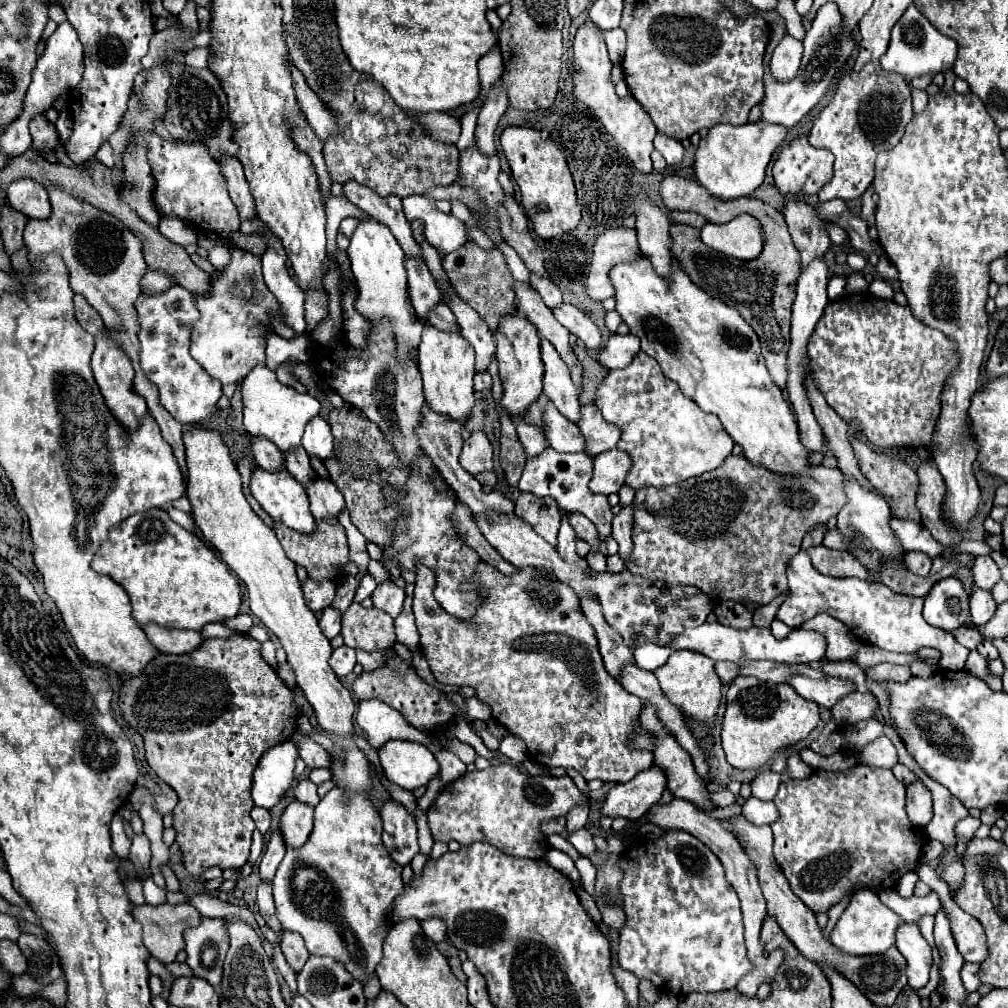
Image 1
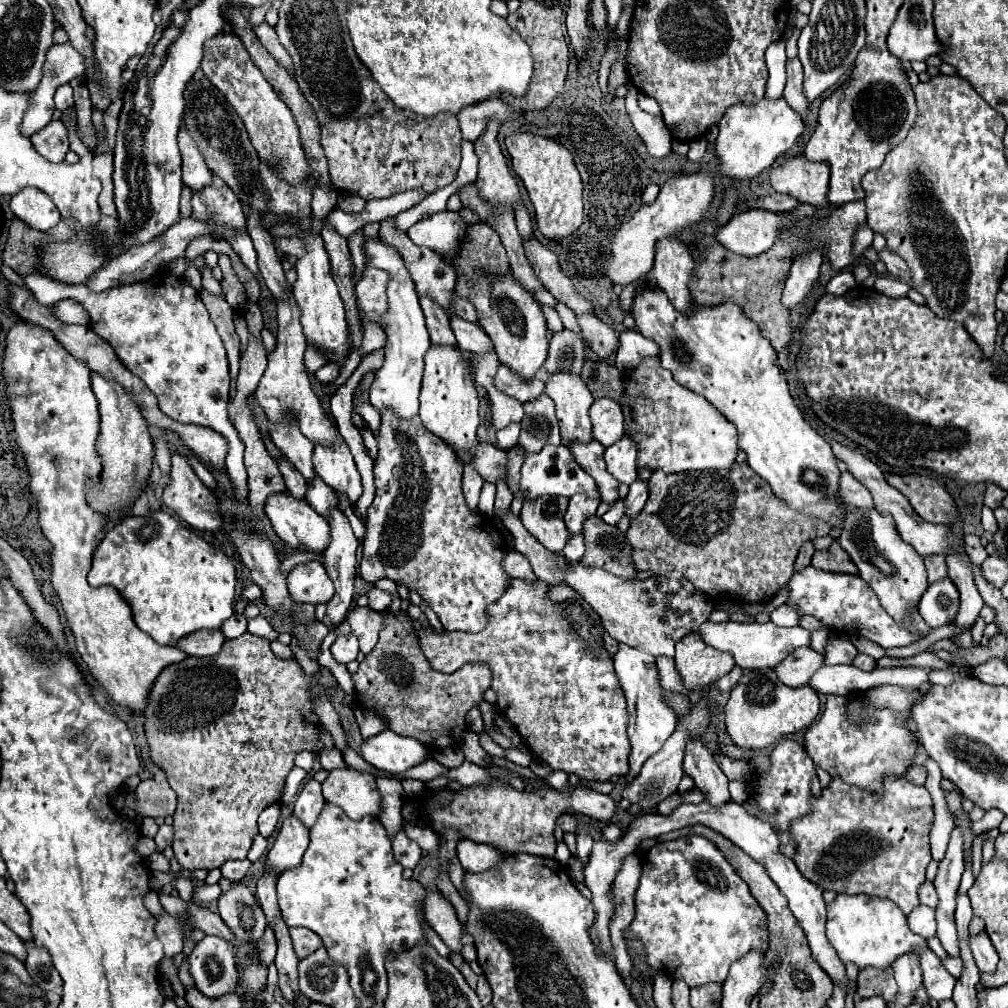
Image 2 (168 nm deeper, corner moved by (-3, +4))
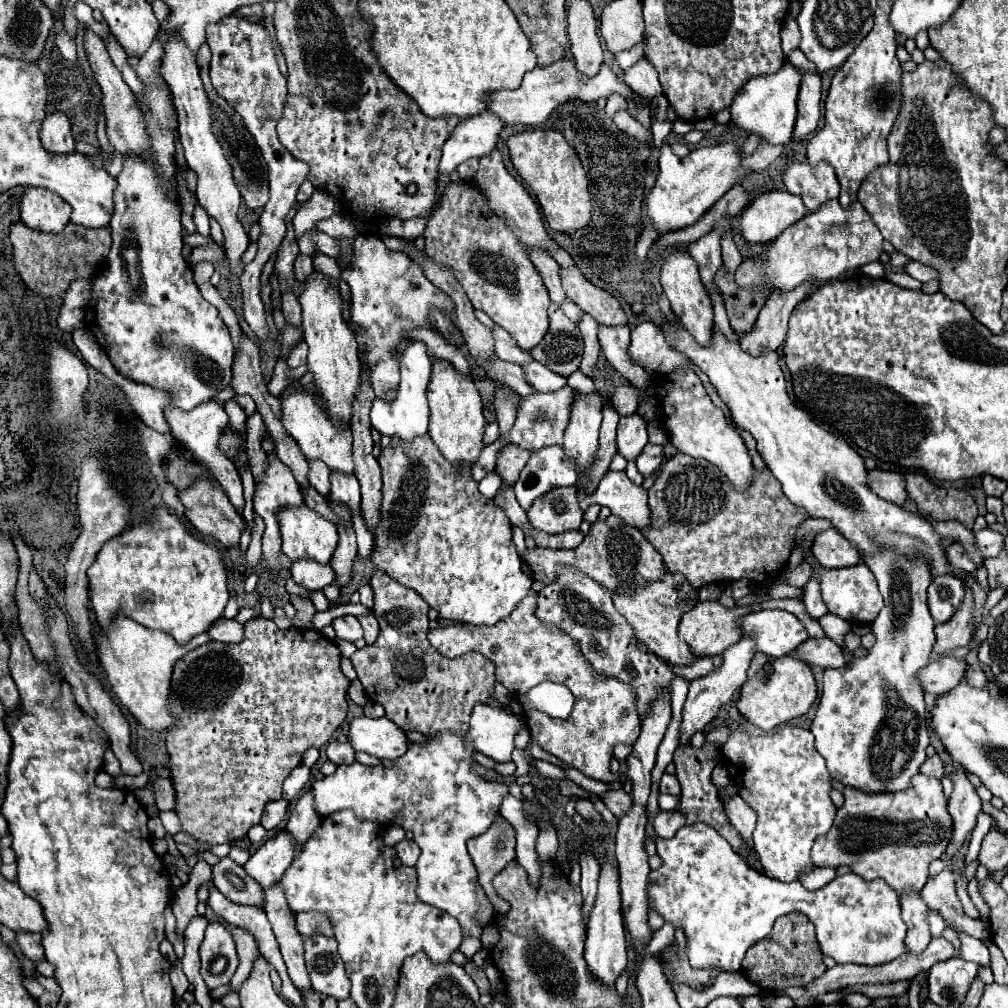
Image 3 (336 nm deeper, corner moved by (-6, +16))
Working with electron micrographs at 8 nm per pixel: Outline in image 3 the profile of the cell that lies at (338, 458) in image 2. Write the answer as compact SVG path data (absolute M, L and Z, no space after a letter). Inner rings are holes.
M332 472L330 480L332 480L330 500L338 502L338 504L346 504L346 508L350 508L350 512L358 512L360 510L360 484L358 484L356 476Z

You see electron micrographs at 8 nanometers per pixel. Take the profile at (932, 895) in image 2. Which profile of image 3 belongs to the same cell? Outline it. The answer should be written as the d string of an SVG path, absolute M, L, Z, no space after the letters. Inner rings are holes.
M944 870L938 876L930 878L926 882L926 886L922 888L922 898L934 912L938 912L944 918L944 922L950 928L966 932L968 936L974 936L978 940L986 940L990 936L990 932L986 930L986 924L982 920L966 918L962 904L956 896L954 874L950 870Z

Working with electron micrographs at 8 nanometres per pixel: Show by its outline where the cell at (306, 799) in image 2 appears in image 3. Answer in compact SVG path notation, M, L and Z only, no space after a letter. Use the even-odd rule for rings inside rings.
M306 792L304 796L298 798L288 818L288 824L286 824L286 832L290 832L290 836L294 838L296 854L300 854L302 846L312 836L312 832L318 828L318 824L320 824L320 818L312 806L312 792Z

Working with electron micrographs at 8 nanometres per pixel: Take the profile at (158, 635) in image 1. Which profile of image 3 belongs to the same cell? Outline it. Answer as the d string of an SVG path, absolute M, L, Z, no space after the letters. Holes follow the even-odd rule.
M222 618L210 626L208 634L212 636L212 640L218 640L218 642L242 642L244 640L244 624Z

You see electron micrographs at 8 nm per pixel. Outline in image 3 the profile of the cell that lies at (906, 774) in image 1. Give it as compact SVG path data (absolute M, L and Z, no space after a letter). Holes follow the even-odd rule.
M938 756L926 758L926 762L920 766L920 772L926 774L926 776L932 776L932 778L940 780L944 776L944 762Z

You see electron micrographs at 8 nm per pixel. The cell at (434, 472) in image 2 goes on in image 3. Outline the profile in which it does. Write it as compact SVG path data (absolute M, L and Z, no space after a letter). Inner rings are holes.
M428 434L416 438L408 452L398 438L392 438L390 446L382 450L378 464L384 480L382 520L376 528L372 564L388 572L402 586L416 590L430 608L440 612L440 618L474 626L492 626L504 620L532 586L530 576L522 572L522 560L518 560L516 554L512 524L506 512L502 512L494 500L480 494L478 482L470 476L470 468L454 468L448 460L438 456L438 448Z

